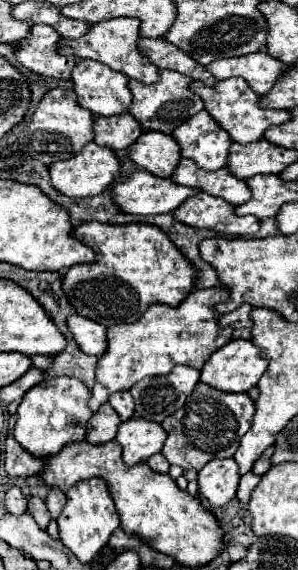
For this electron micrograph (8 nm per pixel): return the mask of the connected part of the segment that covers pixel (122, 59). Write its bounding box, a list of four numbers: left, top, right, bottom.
[59,18,159,84]

